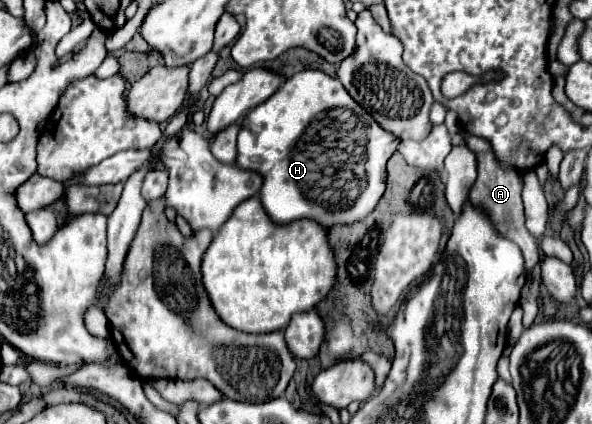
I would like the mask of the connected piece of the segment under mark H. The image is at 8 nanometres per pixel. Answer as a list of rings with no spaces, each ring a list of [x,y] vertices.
[[[308,69],[290,77],[268,101],[244,117],[238,133],[236,165],[264,177],[260,199],[272,221],[290,223],[308,217],[324,227],[332,227],[336,223],[360,221],[376,207],[386,189],[386,163],[398,143],[398,137],[386,133],[374,117],[348,95],[338,79]]]

